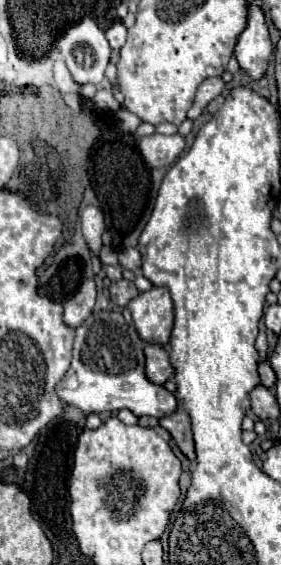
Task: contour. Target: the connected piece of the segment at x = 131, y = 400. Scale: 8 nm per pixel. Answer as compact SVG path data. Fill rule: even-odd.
M95 312L77 328L73 362L69 372L55 386L55 394L63 404L77 406L85 412L117 412L127 408L135 416L163 418L179 408L177 398L171 392L147 380L143 340L117 312Z

